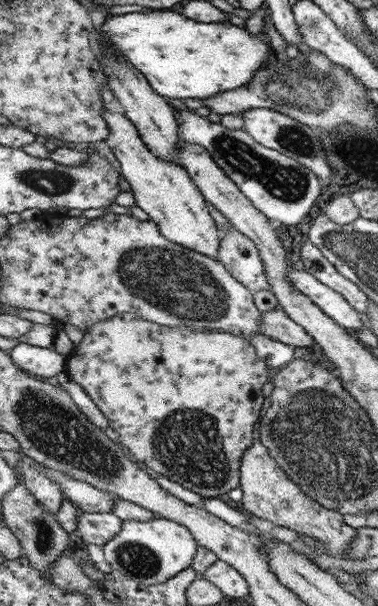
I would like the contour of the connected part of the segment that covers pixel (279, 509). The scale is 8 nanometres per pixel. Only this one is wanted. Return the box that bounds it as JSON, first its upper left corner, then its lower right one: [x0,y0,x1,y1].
[239,441,358,558]

